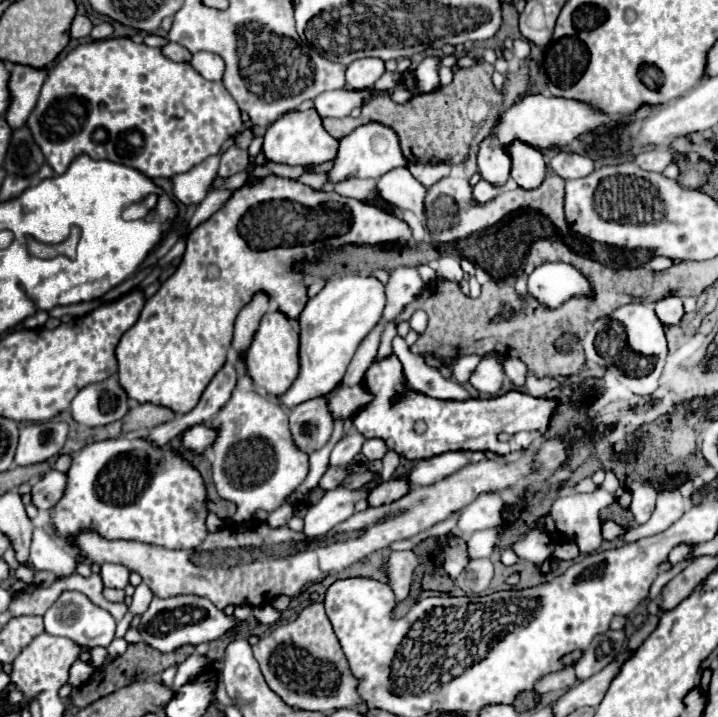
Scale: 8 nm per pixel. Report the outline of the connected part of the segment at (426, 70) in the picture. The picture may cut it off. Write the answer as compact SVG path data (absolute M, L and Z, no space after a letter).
M424 58L420 62L420 66L414 68L420 92L432 92L432 90L436 90L440 86L438 64L440 64L440 58Z

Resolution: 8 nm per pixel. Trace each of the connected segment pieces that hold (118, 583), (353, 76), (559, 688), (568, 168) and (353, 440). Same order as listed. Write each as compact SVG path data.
M104 564L102 572L100 572L106 588L126 588L128 574L130 574L130 570L122 564Z
M360 58L348 66L346 82L352 88L370 88L382 74L384 74L384 60Z
M566 666L564 670L560 672L552 672L544 678L540 678L534 686L534 690L538 694L548 694L548 692L564 692L572 686L576 686L578 680L576 680L576 674L574 674L574 666Z
M558 152L550 160L550 168L562 176L564 180L568 178L584 178L594 170L594 162L588 156L574 154L574 152Z
M354 428L334 446L332 454L330 454L330 466L346 466L352 462L352 458L360 452L364 444L364 436L358 434Z

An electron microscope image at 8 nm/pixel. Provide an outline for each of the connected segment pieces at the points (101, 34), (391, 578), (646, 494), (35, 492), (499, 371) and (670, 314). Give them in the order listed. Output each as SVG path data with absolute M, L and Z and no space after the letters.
M102 22L102 24L98 24L98 26L92 28L90 38L92 40L104 40L104 38L110 38L112 32L114 32L114 26L110 22Z
M412 550L390 554L390 560L386 564L388 584L396 592L398 602L408 596L410 582L412 582L412 572L414 572L416 566L418 566L418 556Z
M644 482L644 484L636 486L636 488L632 488L630 494L632 494L630 510L632 510L632 514L636 516L636 522L642 524L642 522L646 522L646 520L650 518L650 514L652 514L652 510L654 510L656 490L654 490L648 482Z
M48 470L40 480L32 482L32 504L44 512L50 510L64 494L66 488L66 476L58 470Z
M484 356L478 364L478 368L474 370L470 384L482 392L482 394L490 394L494 396L504 382L504 368L502 368L504 358L502 356Z
M668 296L656 302L656 316L660 318L662 324L674 326L682 320L684 316L684 308L682 308L682 298L678 296Z

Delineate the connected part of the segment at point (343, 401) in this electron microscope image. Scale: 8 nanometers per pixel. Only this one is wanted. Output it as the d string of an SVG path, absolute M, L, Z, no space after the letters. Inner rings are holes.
M356 384L352 388L338 386L328 394L328 402L330 402L330 410L332 410L334 418L354 416L370 400L372 400L372 396L368 394L368 390L362 384Z

